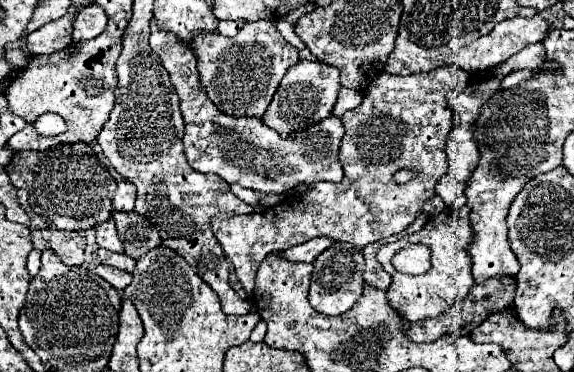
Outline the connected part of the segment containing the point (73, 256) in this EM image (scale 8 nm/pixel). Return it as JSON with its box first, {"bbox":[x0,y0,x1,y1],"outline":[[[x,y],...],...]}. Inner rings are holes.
{"bbox":[17,189,85,265],"outline":[[[17,189],[19,203],[25,207],[27,215],[31,217],[31,243],[33,249],[39,251],[55,251],[65,265],[81,265],[83,263],[83,249],[85,249],[85,237],[77,231],[61,231],[53,225],[53,221],[37,215],[31,211],[27,203],[27,191]]]}

